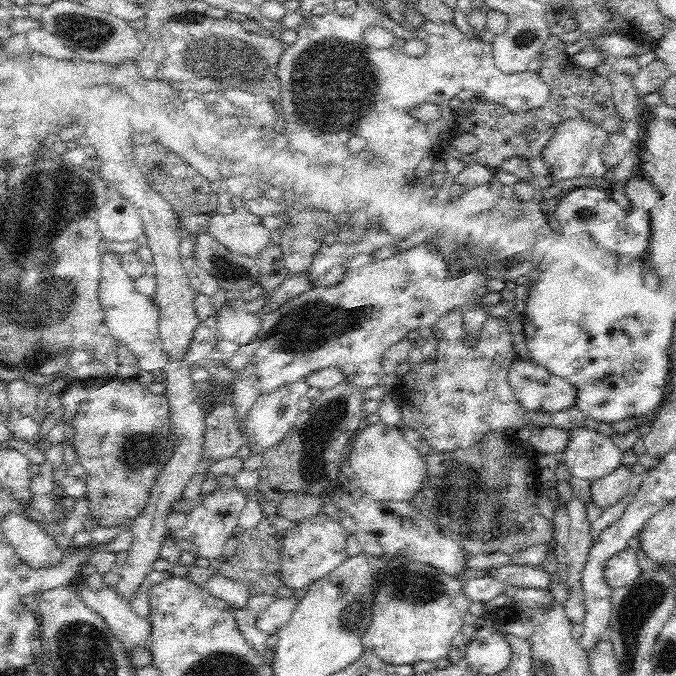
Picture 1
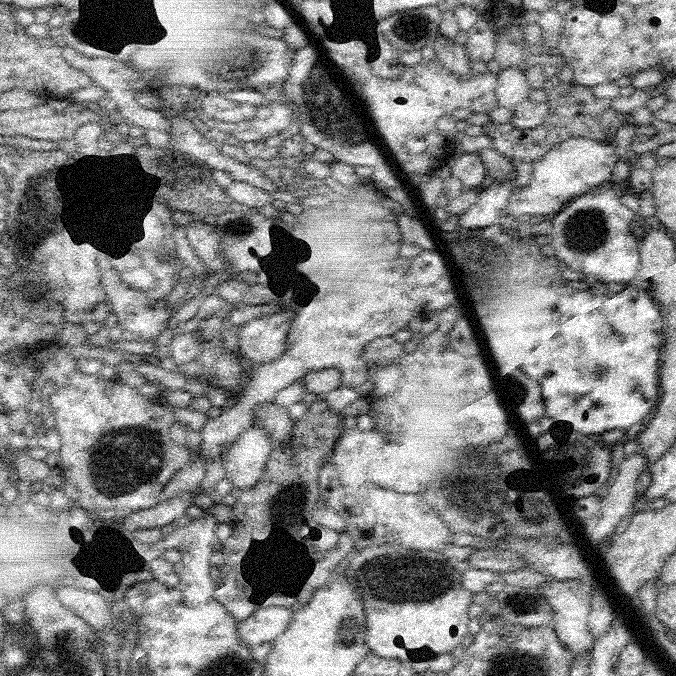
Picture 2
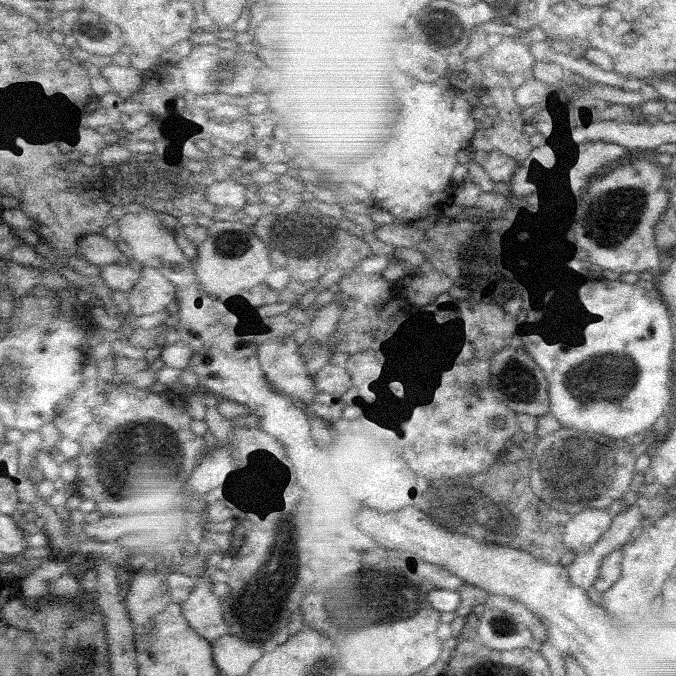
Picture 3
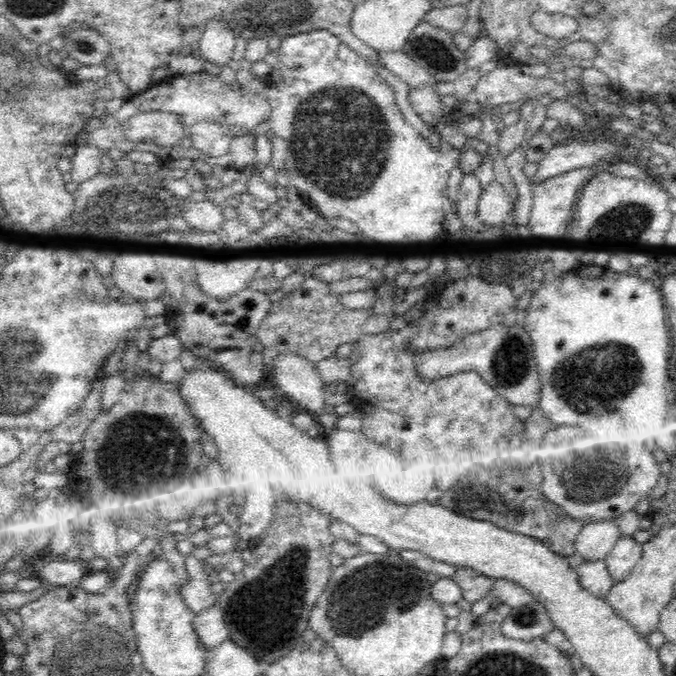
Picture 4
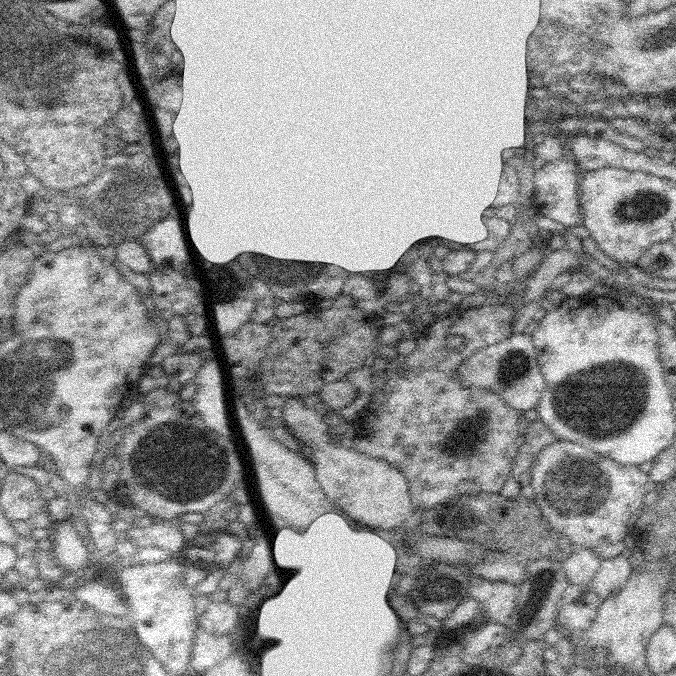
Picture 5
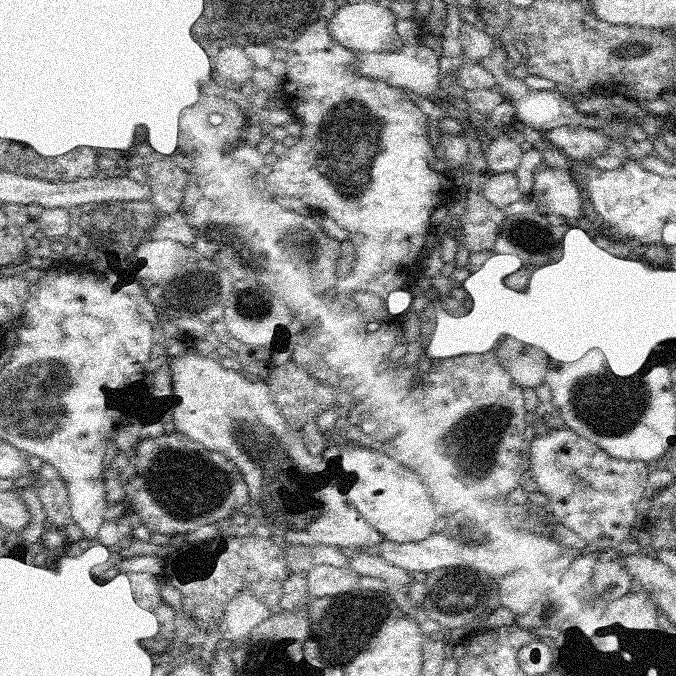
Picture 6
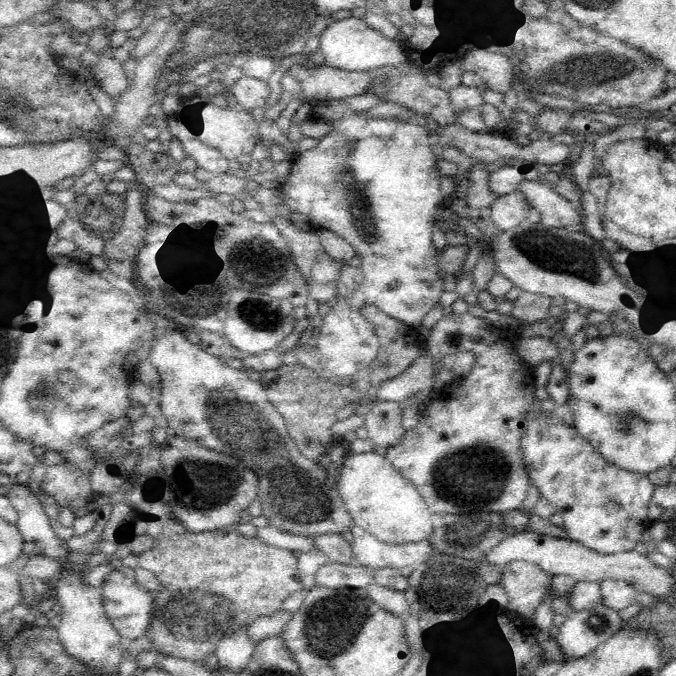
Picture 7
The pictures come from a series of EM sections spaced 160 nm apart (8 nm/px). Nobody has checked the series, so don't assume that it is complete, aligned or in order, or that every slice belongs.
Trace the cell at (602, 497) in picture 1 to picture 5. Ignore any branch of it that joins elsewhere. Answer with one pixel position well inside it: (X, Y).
(580, 566)

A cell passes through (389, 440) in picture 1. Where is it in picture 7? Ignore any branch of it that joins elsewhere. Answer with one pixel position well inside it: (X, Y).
(377, 497)

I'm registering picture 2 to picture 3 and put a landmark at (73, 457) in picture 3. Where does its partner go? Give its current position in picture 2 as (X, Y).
(68, 462)

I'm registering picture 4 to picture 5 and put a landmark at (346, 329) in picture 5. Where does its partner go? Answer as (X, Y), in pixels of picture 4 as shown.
(351, 307)

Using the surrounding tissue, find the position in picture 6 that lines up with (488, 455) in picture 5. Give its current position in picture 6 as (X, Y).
(493, 444)

